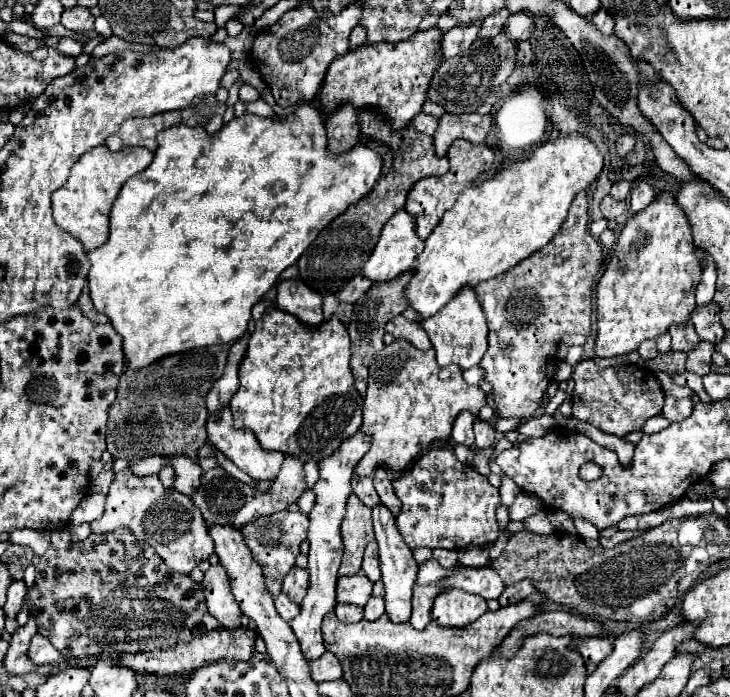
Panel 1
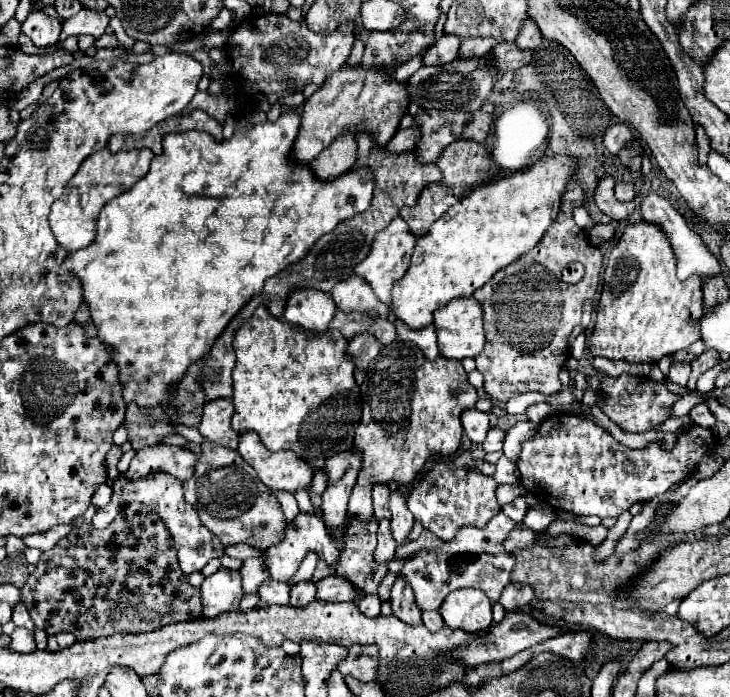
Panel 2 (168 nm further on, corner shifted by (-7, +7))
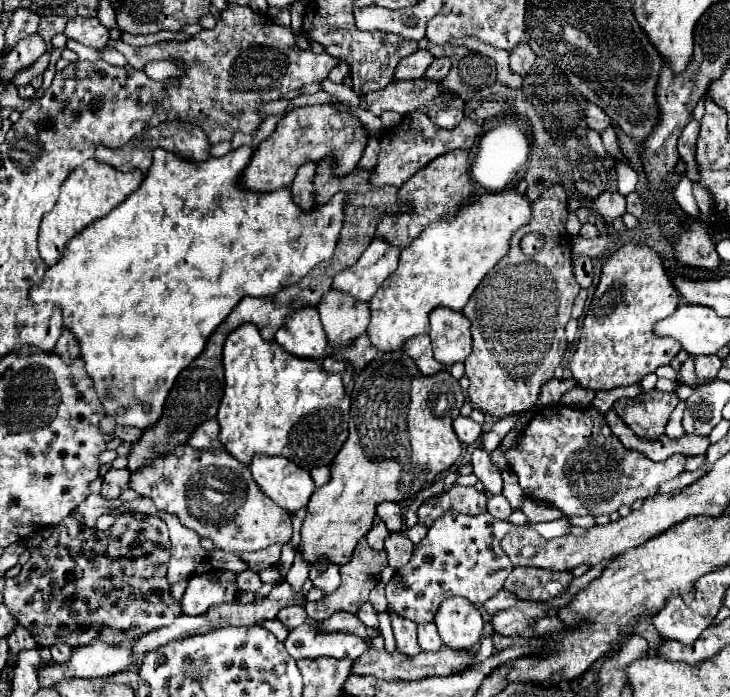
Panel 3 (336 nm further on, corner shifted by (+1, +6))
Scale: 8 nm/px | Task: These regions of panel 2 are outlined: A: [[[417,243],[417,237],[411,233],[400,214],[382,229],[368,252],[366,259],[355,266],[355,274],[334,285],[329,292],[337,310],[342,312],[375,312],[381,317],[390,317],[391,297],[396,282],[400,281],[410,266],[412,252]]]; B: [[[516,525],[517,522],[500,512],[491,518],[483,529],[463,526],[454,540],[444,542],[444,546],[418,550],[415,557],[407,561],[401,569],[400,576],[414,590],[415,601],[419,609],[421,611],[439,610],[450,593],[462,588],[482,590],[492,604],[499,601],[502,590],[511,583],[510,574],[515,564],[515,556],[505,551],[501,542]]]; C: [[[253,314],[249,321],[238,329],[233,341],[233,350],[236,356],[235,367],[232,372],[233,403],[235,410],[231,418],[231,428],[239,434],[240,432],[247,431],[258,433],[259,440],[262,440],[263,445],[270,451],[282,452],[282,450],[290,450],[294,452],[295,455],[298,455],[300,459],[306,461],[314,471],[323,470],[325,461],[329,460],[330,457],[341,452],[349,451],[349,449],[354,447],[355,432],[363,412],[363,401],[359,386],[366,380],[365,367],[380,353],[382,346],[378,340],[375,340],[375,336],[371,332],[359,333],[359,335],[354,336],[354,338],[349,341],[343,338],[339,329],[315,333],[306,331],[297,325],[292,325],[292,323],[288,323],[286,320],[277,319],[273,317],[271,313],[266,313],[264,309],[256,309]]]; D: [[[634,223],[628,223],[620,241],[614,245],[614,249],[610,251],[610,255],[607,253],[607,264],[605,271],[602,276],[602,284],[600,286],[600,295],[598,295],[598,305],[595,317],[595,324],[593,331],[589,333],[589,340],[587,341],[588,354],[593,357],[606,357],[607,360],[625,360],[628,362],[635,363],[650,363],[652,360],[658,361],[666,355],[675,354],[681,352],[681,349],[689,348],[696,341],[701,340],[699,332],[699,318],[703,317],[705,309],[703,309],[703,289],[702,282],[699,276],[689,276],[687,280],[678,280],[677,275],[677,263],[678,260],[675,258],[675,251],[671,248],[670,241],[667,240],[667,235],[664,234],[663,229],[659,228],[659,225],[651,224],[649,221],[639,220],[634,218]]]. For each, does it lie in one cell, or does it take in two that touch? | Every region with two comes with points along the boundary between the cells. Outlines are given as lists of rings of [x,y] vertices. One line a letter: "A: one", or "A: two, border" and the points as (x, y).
A: two, border (355, 274), (357, 273), (370, 286), (374, 295), (389, 309)
B: one
C: two, border (350, 341), (348, 343), (348, 353), (354, 362), (353, 377), (358, 386)
D: one

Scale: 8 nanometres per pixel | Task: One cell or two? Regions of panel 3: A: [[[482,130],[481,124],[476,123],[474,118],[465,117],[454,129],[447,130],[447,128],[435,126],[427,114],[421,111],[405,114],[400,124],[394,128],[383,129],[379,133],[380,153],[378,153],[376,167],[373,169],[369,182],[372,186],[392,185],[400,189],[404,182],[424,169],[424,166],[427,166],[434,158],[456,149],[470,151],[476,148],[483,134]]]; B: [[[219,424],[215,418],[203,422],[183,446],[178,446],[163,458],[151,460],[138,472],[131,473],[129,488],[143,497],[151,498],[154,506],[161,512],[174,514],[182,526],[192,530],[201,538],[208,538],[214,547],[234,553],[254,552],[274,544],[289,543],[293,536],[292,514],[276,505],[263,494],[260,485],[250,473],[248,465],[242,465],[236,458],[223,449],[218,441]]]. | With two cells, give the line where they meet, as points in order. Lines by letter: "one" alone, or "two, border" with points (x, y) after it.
A: one
B: two, border (186, 443), (197, 449), (222, 449)

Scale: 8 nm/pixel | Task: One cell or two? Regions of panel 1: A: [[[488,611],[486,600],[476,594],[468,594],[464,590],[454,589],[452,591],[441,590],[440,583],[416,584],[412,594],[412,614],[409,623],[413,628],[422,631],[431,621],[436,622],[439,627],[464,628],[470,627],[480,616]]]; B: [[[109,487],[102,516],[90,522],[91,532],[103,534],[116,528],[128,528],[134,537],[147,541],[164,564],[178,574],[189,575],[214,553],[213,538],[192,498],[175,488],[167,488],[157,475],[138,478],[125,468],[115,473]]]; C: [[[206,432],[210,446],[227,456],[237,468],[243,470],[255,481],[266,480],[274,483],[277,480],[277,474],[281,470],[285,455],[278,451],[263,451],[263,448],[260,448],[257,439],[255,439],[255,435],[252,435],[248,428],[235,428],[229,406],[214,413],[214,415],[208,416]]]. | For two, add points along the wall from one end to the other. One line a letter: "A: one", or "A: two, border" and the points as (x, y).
A: two, border (441, 590), (434, 597), (432, 603), (430, 615), (433, 620)
B: one
C: one

